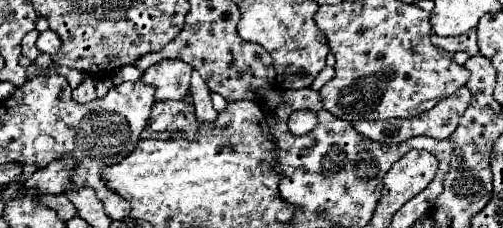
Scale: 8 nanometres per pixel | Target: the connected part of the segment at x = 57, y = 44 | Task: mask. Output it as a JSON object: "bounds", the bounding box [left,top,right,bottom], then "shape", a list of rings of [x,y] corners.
{"bounds":[36,29,62,55],"shape":[[[48,29],[48,31],[40,33],[40,37],[38,37],[36,45],[38,45],[38,49],[40,49],[42,53],[50,53],[50,55],[54,55],[54,53],[58,53],[58,51],[60,51],[62,41],[60,41],[60,37],[58,37],[54,31],[50,31],[50,29]]]}

